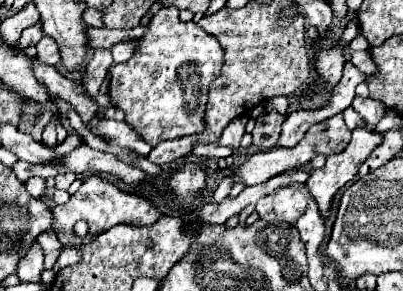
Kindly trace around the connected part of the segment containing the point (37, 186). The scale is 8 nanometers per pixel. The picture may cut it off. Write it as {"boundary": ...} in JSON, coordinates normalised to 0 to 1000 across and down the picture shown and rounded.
{"boundary":[[[79,608],[60,636],[79,677],[99,677],[104,656],[109,656],[109,643],[114,643],[114,622],[109,615],[94,615],[94,608]]]}

